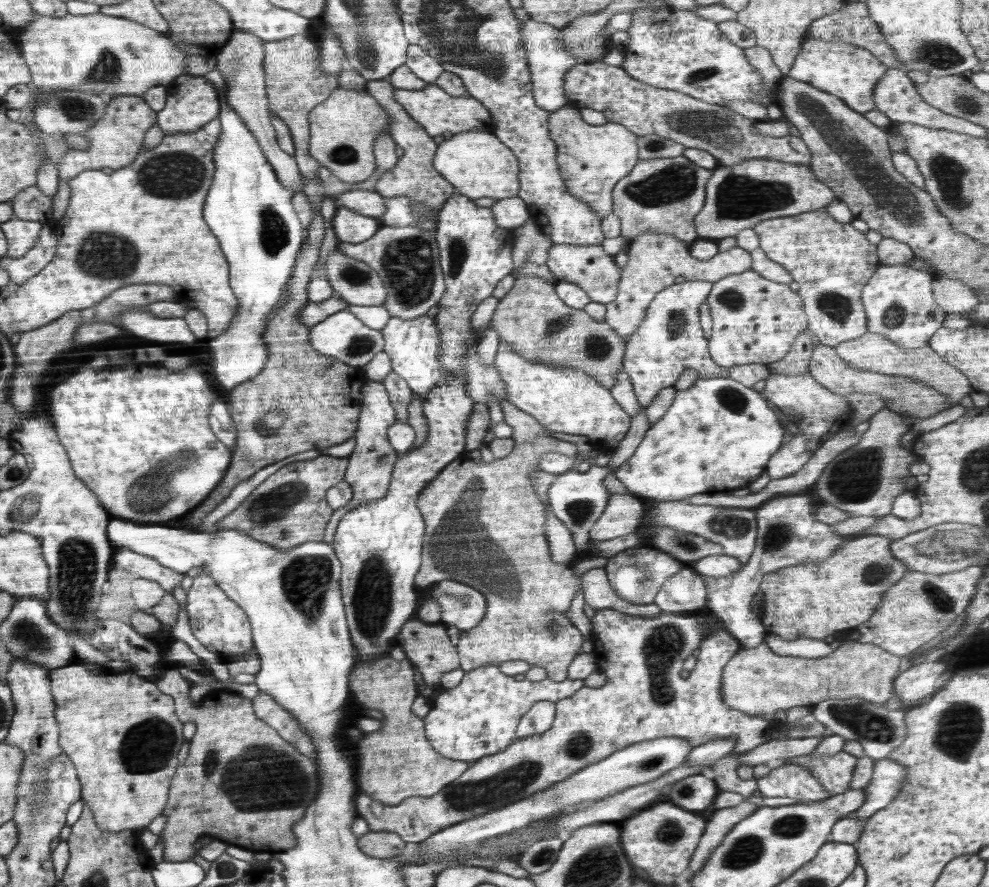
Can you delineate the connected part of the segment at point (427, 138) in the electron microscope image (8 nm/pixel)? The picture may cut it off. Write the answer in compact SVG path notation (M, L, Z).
M388 78L369 80L366 84L368 94L376 98L378 104L386 110L390 116L390 134L394 142L404 150L402 157L392 169L385 171L376 182L374 190L381 194L384 199L406 195L415 202L413 214L425 216L431 210L440 210L455 193L454 187L434 167L433 158L438 145L425 130L416 122L402 105L398 104L394 97L394 87Z

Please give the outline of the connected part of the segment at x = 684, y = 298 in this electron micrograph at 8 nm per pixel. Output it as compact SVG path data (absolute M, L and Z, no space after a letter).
M692 280L659 290L648 305L644 320L626 341L624 372L628 374L641 406L648 406L660 390L672 387L684 370L696 370L699 379L729 376L728 370L712 360L709 340L700 327L699 306L708 298L712 285Z

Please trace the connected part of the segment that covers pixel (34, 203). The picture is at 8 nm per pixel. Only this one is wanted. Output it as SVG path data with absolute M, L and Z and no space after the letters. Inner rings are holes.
M34 185L18 193L10 204L13 207L14 218L44 224L47 221L46 216L50 212L52 200L46 194L42 194L42 190L37 185Z

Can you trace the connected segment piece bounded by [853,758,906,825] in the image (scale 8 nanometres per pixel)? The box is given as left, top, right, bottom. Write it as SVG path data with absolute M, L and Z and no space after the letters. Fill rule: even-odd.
M876 759L872 778L864 790L864 803L853 813L853 816L866 824L878 810L886 808L894 797L900 793L900 785L906 779L906 770L894 760Z

